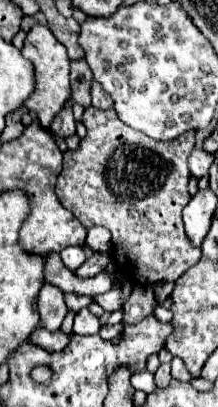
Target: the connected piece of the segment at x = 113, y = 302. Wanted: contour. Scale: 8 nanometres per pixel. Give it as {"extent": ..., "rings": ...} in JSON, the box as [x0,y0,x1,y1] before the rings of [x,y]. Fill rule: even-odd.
{"extent":[94,286,122,312],"rings":[[[116,286],[116,288],[112,288],[110,292],[96,296],[96,298],[94,298],[94,302],[96,302],[96,304],[100,304],[100,306],[102,306],[106,312],[114,312],[114,310],[122,308],[122,296],[120,296],[120,288]]]}

